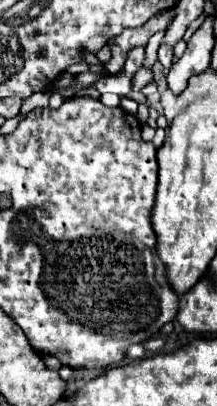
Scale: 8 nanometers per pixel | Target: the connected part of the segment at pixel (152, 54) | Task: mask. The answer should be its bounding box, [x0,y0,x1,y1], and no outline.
[143,31,165,68]

